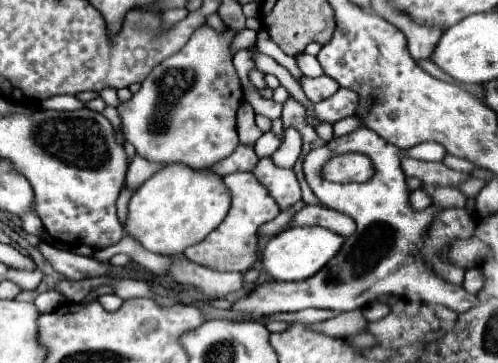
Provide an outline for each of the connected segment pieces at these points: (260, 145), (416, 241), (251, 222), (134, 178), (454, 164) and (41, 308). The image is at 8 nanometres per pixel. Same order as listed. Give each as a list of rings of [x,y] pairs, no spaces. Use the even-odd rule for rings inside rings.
[[[270,130],[270,132],[266,132],[266,134],[262,134],[262,136],[258,138],[258,142],[254,144],[254,148],[256,148],[258,158],[264,158],[264,156],[272,156],[274,150],[276,150],[280,144],[282,144],[280,138]]]
[[[360,128],[348,136],[334,138],[322,148],[312,150],[304,160],[304,174],[312,192],[316,194],[322,206],[348,214],[358,224],[358,230],[346,238],[344,246],[340,248],[340,254],[336,254],[336,258],[332,258],[332,262],[328,262],[328,266],[324,266],[320,274],[314,274],[304,282],[264,282],[256,286],[250,294],[236,300],[232,310],[236,312],[238,320],[248,320],[248,318],[258,320],[264,316],[298,312],[304,308],[328,308],[328,310],[346,312],[346,310],[362,308],[384,294],[414,296],[424,304],[432,304],[432,306],[442,304],[458,314],[476,306],[478,298],[474,294],[466,292],[462,286],[448,284],[446,280],[438,278],[432,270],[428,270],[424,262],[414,258],[416,246],[422,244],[424,232],[440,208],[428,206],[422,212],[414,212],[410,208],[408,204],[410,192],[406,188],[406,176],[400,168],[402,156],[412,156],[418,160],[433,159],[435,156],[435,161],[442,161],[446,156],[446,150],[436,142],[424,142],[410,150],[400,150],[398,146],[384,142],[368,128]],[[346,152],[362,152],[370,156],[376,168],[376,174],[370,182],[334,184],[320,178],[320,168],[324,166],[324,162],[336,154],[346,154]],[[430,290],[436,290],[436,298],[430,298]]]
[[[234,172],[224,176],[224,184],[232,192],[232,208],[216,230],[184,252],[186,256],[192,256],[192,262],[218,272],[246,272],[258,262],[258,228],[276,218],[280,208],[274,198],[270,198],[268,190],[252,176],[254,174],[250,172]]]
[[[134,156],[130,168],[128,168],[128,174],[126,174],[126,186],[130,186],[132,192],[136,192],[154,172],[158,172],[160,168],[164,168],[166,164],[154,164],[154,162],[148,162],[140,156]]]
[[[450,154],[444,158],[444,164],[448,168],[452,168],[452,170],[460,170],[460,172],[466,172],[466,174],[472,174],[472,170],[474,170],[474,164],[472,162],[462,160],[462,158],[456,158],[456,156],[450,156]]]
[[[44,292],[44,294],[40,294],[38,298],[36,298],[36,308],[38,308],[38,312],[40,314],[48,314],[48,312],[52,312],[52,310],[56,310],[56,308],[60,308],[62,304],[64,304],[64,296],[60,294],[60,292]]]

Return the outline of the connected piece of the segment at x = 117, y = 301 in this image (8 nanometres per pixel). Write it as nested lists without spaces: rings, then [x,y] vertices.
[[[108,294],[108,296],[100,296],[98,298],[98,302],[108,310],[108,312],[114,312],[114,310],[118,310],[120,306],[122,306],[122,298],[118,298],[116,294]]]

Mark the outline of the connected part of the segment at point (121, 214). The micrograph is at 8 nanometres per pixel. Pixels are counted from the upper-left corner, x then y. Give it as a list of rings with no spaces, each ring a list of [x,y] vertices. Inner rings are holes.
[[[124,188],[122,190],[122,194],[120,194],[120,198],[118,198],[118,218],[119,222],[122,222],[122,226],[124,226],[124,222],[126,222],[126,206],[128,206],[128,200],[130,200],[130,190],[128,188]]]

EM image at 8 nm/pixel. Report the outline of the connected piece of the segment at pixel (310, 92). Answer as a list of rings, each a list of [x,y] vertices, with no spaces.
[[[320,76],[320,78],[302,78],[300,82],[304,94],[310,98],[310,102],[322,102],[326,98],[330,98],[340,86],[336,80],[328,78],[328,76]]]

